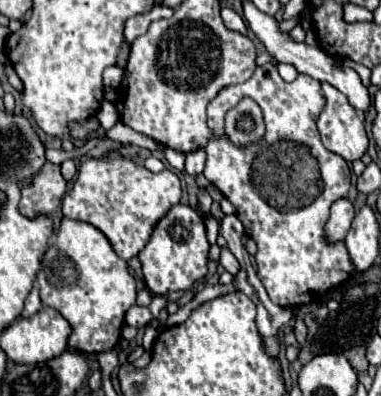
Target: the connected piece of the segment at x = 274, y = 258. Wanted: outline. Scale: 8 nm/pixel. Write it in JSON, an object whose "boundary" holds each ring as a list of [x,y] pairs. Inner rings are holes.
{"boundary":[[[266,63],[260,65],[252,75],[252,79],[248,79],[246,83],[232,85],[226,87],[226,91],[220,91],[218,97],[208,107],[208,127],[212,131],[212,137],[204,147],[208,153],[204,177],[214,187],[218,187],[222,195],[234,205],[236,217],[242,221],[246,235],[256,241],[258,245],[258,251],[254,255],[256,273],[262,285],[266,287],[272,303],[290,309],[308,305],[314,297],[326,293],[328,289],[356,275],[344,243],[336,243],[334,247],[330,247],[326,239],[322,239],[322,231],[330,215],[330,205],[346,197],[350,189],[350,169],[346,161],[322,145],[320,133],[316,129],[316,117],[320,115],[324,105],[326,99],[322,97],[320,83],[316,79],[310,79],[308,75],[298,75],[296,81],[286,83],[278,75],[278,69]],[[244,97],[252,97],[260,105],[266,133],[258,143],[250,143],[248,147],[238,147],[226,137],[224,117]]]}

